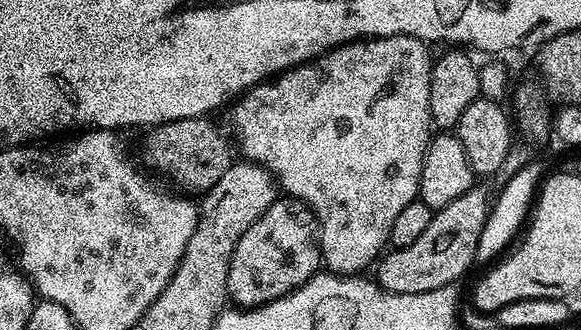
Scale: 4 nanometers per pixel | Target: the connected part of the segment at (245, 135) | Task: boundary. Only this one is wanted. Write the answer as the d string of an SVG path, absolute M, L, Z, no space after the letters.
M410 35L343 43L309 63L257 83L233 104L233 138L237 150L242 150L241 158L265 167L289 198L298 199L313 211L320 228L322 258L333 274L365 272L362 270L370 262L371 266L389 244L392 221L400 209L418 199L420 173L432 138L429 50L423 40Z

